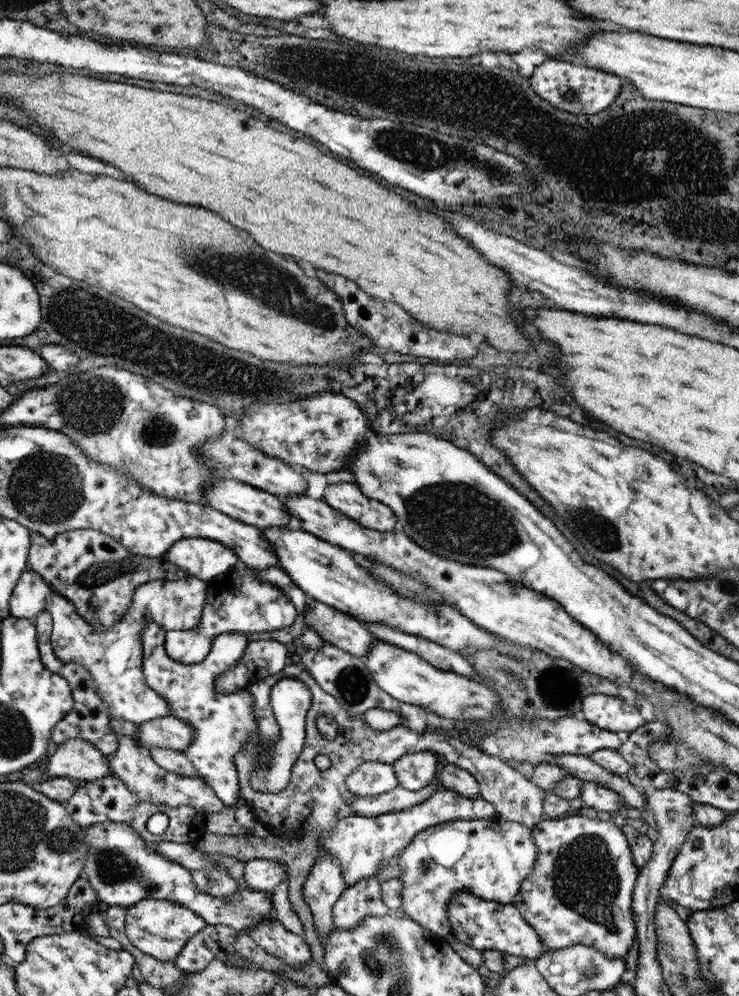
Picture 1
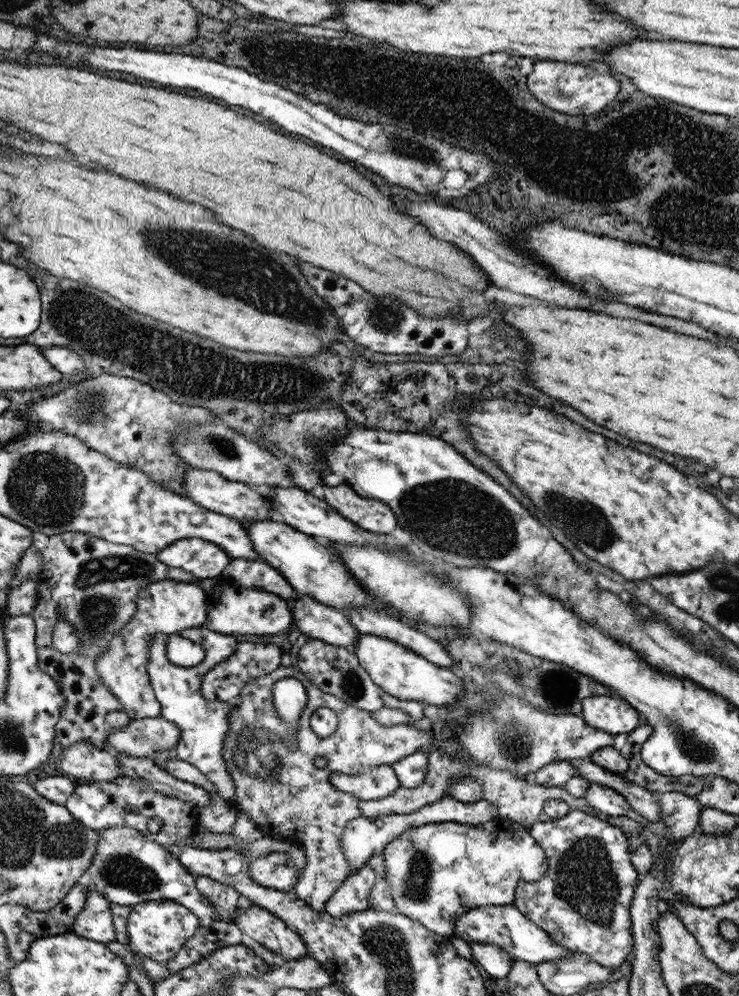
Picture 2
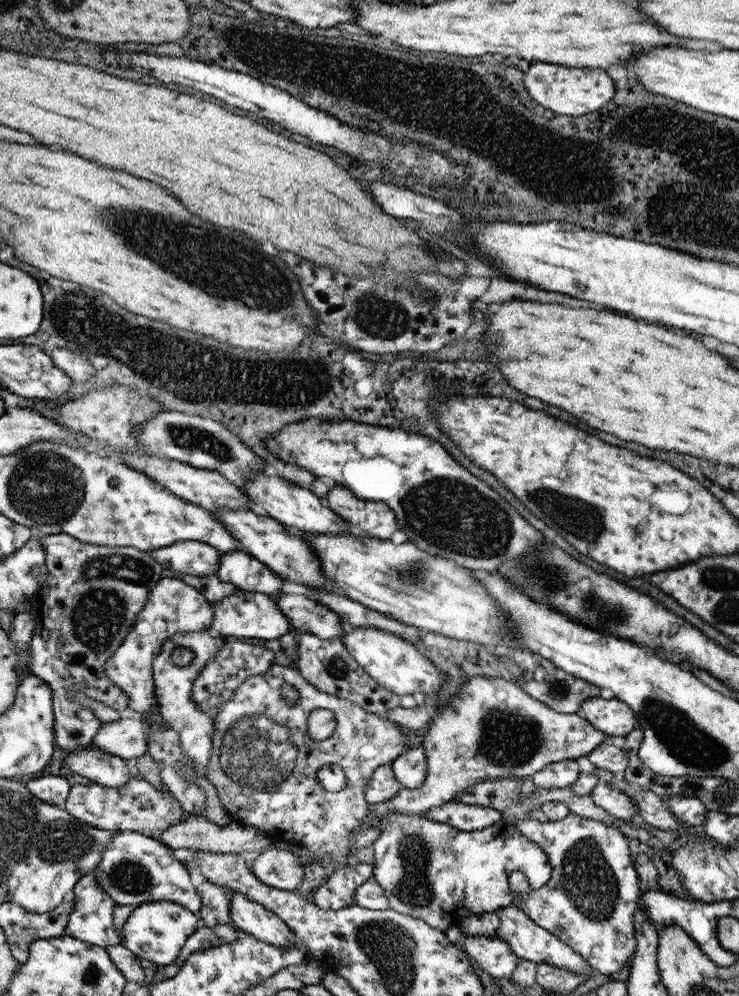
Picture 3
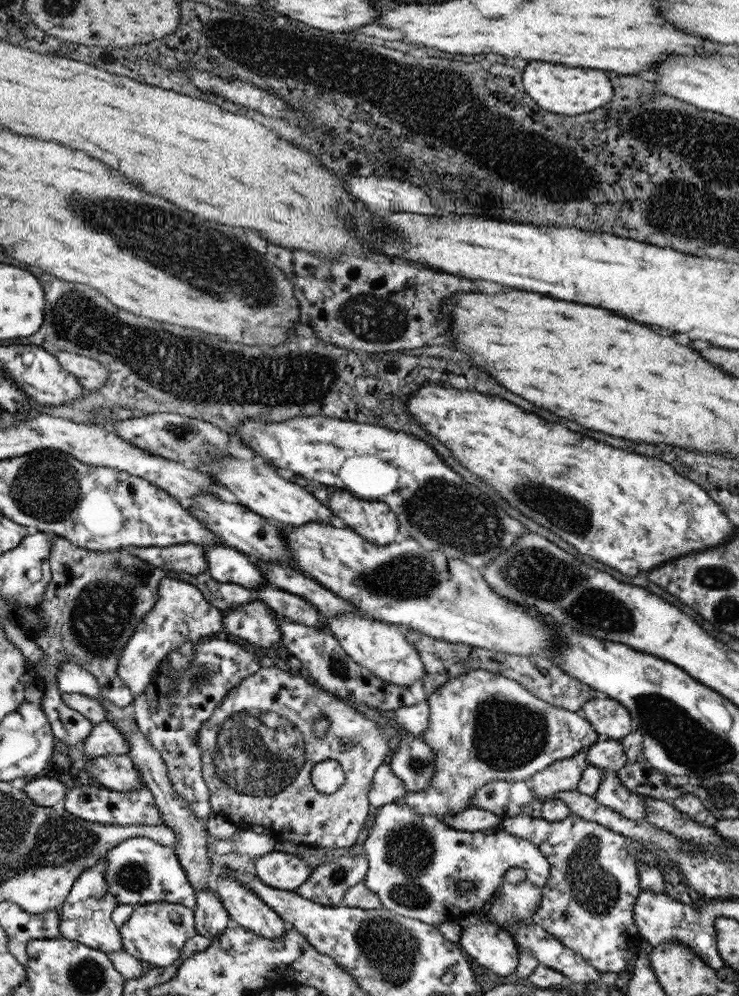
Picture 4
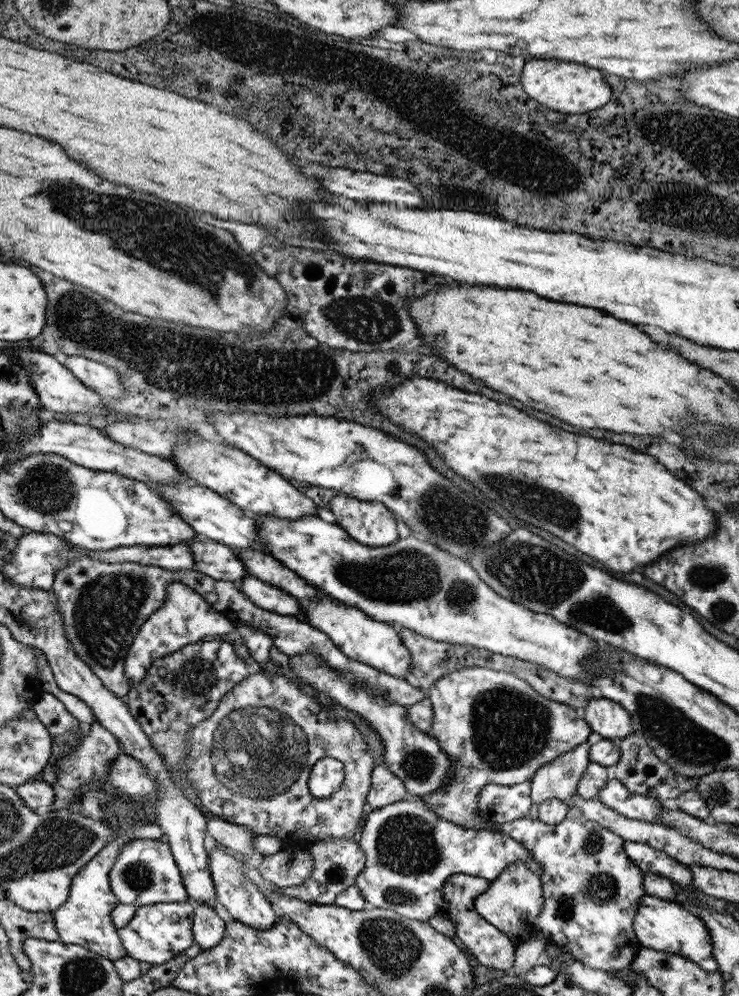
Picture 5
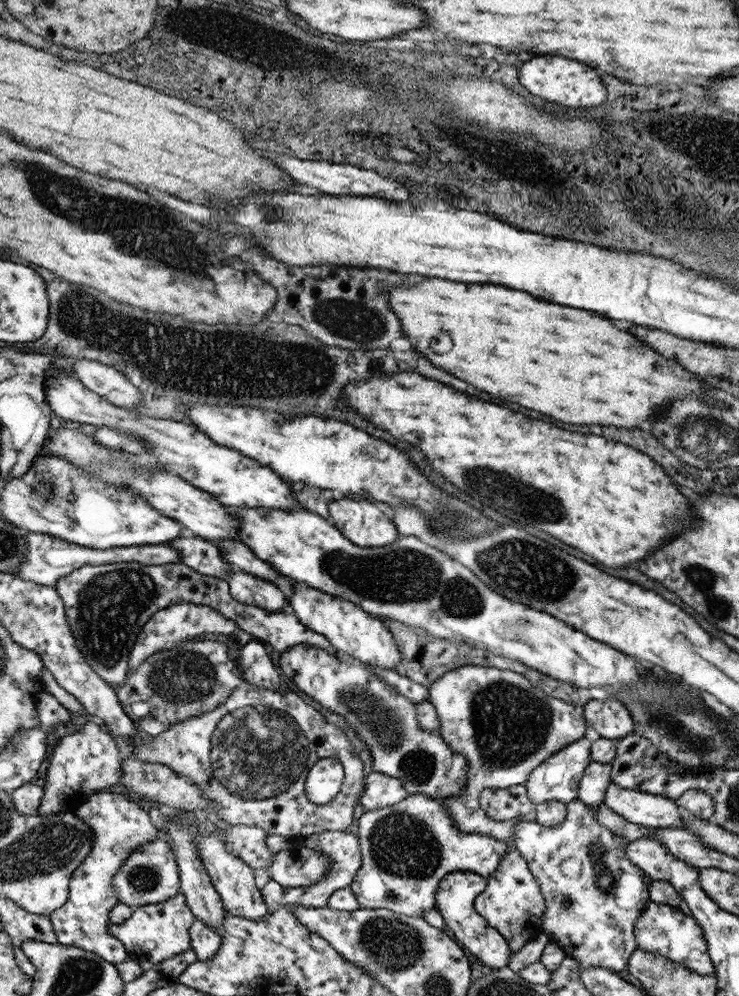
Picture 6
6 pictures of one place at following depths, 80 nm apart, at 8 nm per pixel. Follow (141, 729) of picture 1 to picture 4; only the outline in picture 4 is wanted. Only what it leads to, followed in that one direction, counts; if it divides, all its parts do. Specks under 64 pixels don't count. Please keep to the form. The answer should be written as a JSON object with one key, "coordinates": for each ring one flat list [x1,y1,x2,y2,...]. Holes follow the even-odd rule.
{"coordinates":[[106,720,92,726,92,730,83,740,83,758,90,760,96,756,125,755,128,752,128,740,124,739,124,733]]}

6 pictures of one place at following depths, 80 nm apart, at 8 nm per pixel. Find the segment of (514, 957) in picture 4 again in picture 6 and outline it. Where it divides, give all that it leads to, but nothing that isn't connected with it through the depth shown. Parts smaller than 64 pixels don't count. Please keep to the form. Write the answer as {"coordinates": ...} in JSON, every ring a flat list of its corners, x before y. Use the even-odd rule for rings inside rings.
{"coordinates":[[453,872,440,881,439,888,435,892,435,909,442,916,444,925,451,930,454,940,466,948,482,964,491,969,507,967,511,962,509,944,504,937,487,923,487,921,475,909,475,898,487,886,488,881,483,876,477,876,473,872]]}

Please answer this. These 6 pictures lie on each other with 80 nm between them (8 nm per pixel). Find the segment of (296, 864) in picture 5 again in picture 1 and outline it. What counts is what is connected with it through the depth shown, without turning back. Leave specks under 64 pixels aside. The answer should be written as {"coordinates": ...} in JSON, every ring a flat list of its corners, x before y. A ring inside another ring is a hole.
{"coordinates":[[253,858,244,863,245,886,253,891,272,891,286,877,285,861]]}

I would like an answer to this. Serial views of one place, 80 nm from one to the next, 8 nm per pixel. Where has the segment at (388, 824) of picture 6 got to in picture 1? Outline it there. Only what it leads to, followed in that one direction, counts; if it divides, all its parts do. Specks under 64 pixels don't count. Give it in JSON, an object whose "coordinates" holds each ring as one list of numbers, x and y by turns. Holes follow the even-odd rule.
{"coordinates":[[495,814,491,818,481,820,455,819,449,823,436,824,431,828,413,836,407,848,396,856,396,864,401,871,401,911,416,921,423,928,442,938,452,934,448,920,448,904,458,890,466,890,473,896,483,900,509,904,517,894,521,882,533,872,533,864,537,863,538,853,532,840,532,830,525,825,504,820]]}

